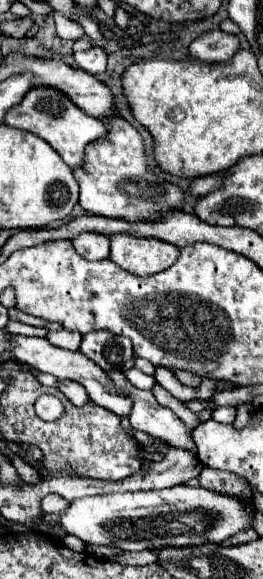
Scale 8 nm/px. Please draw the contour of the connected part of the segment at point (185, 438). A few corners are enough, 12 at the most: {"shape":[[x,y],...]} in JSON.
{"shape":[[121,371],[113,383],[135,405],[133,429],[165,441],[169,447],[197,455],[185,423],[161,407],[151,391],[131,389]]}

